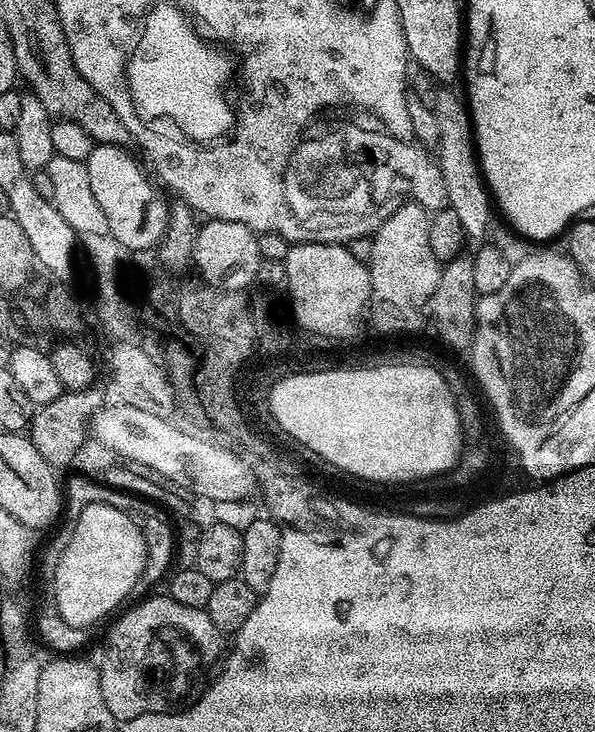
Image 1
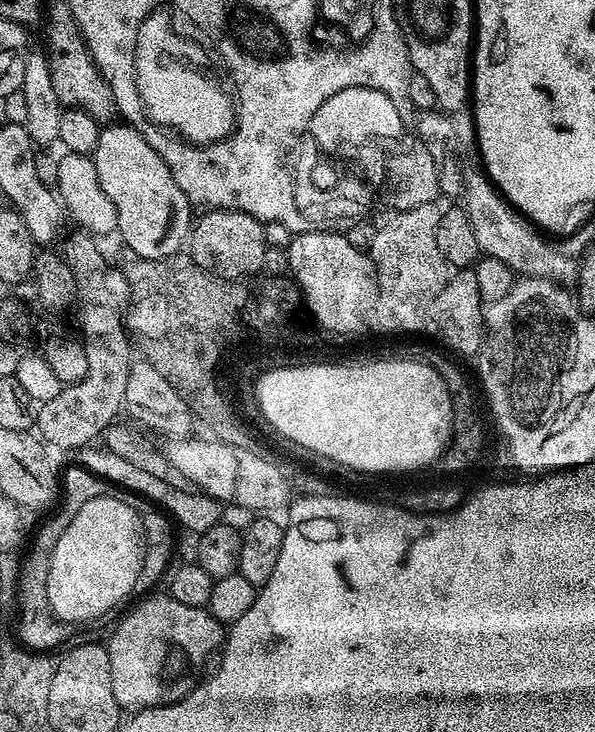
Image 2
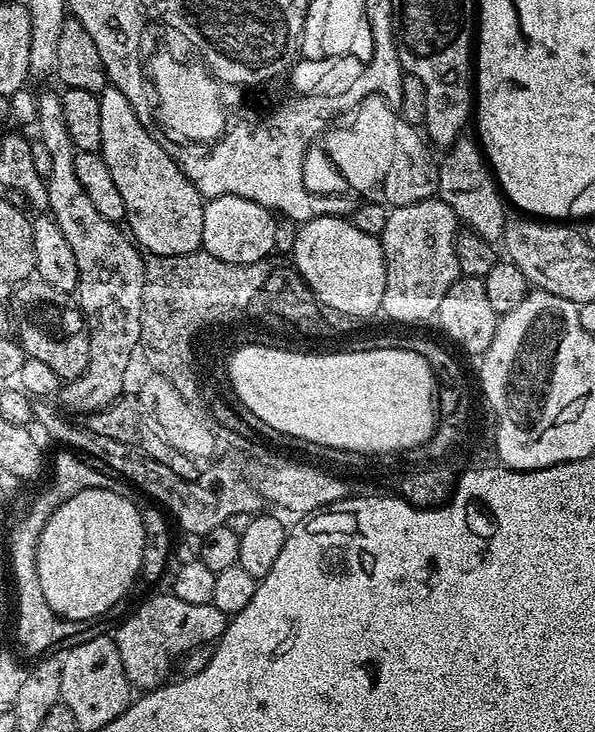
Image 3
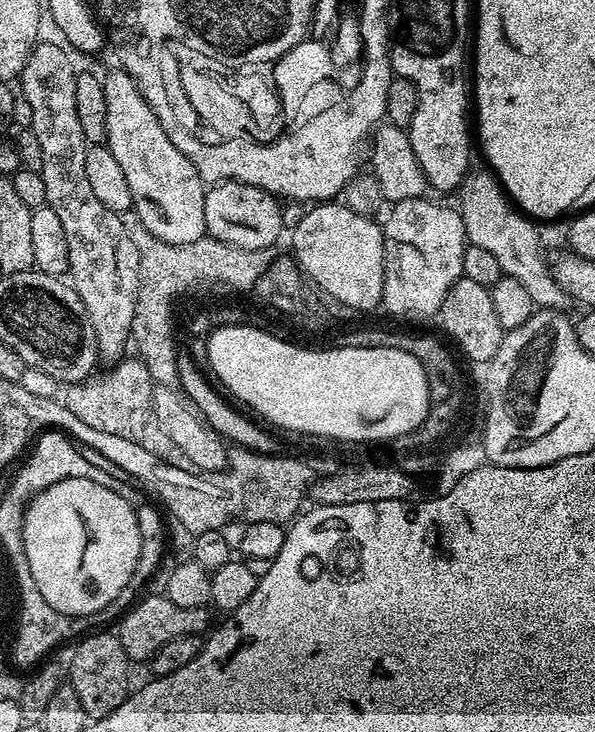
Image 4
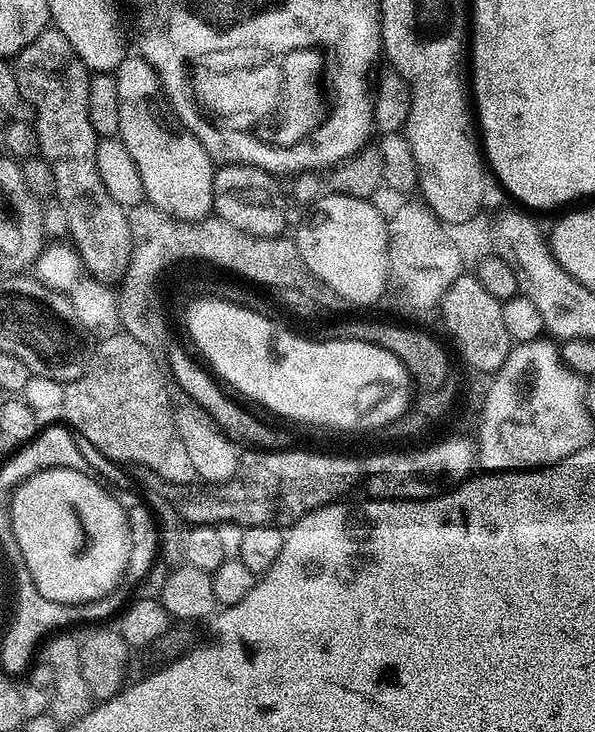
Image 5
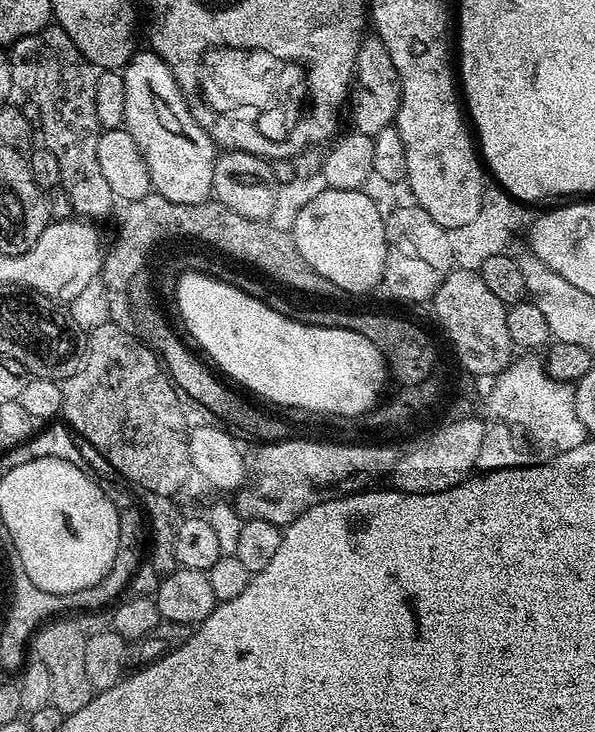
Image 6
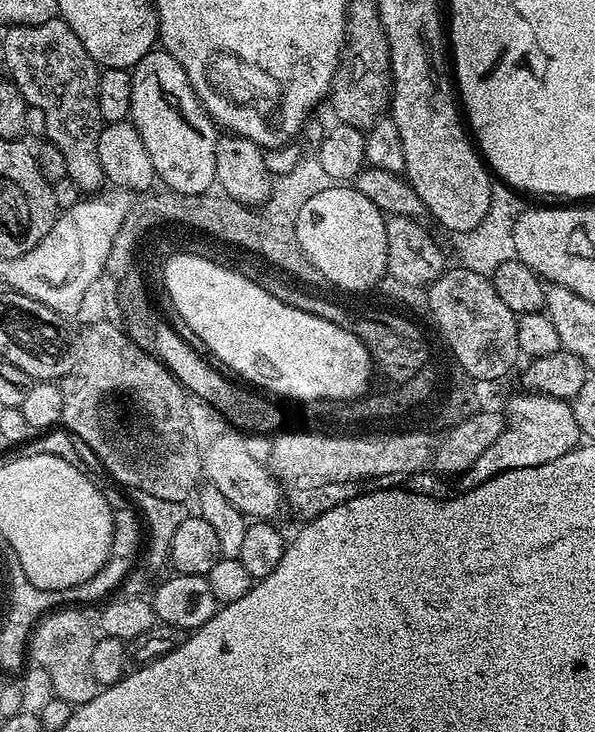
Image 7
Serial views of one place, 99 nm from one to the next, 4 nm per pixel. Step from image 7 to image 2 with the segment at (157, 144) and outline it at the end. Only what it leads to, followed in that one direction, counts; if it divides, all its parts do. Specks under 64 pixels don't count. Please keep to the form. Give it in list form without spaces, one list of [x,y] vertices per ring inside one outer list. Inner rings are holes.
[[[119,123],[101,127],[94,153],[98,182],[102,182],[102,190],[106,190],[114,210],[118,210],[118,236],[124,239],[127,251],[142,258],[175,257],[182,249],[188,222],[194,217],[194,205],[182,194],[182,186],[174,182],[170,166],[166,166],[150,142],[131,124]]]

